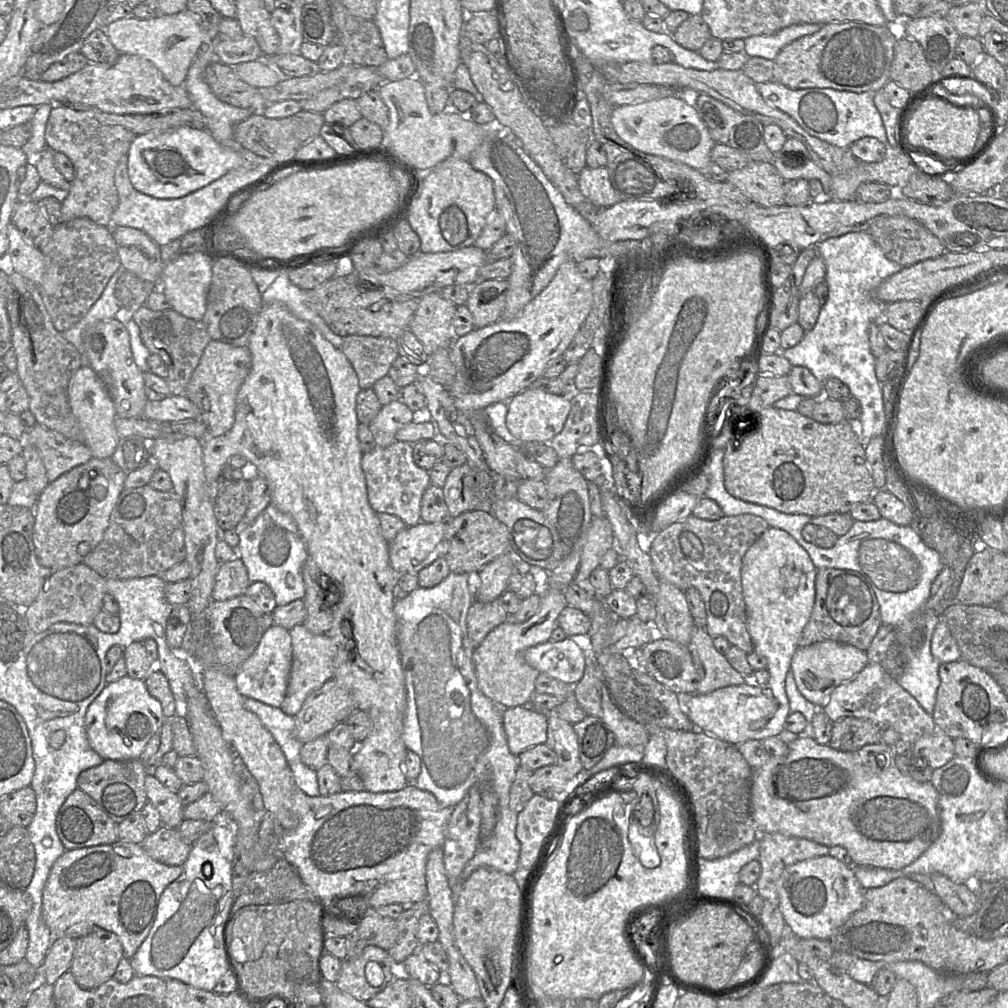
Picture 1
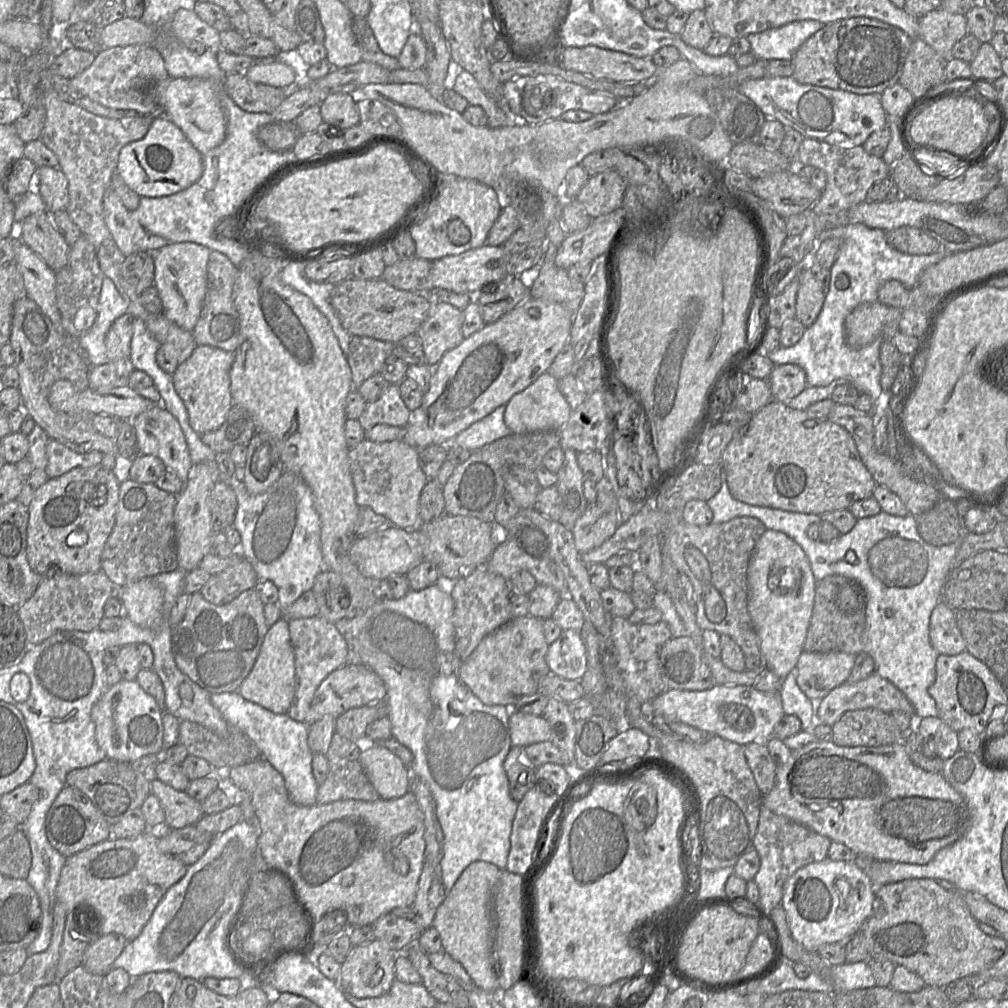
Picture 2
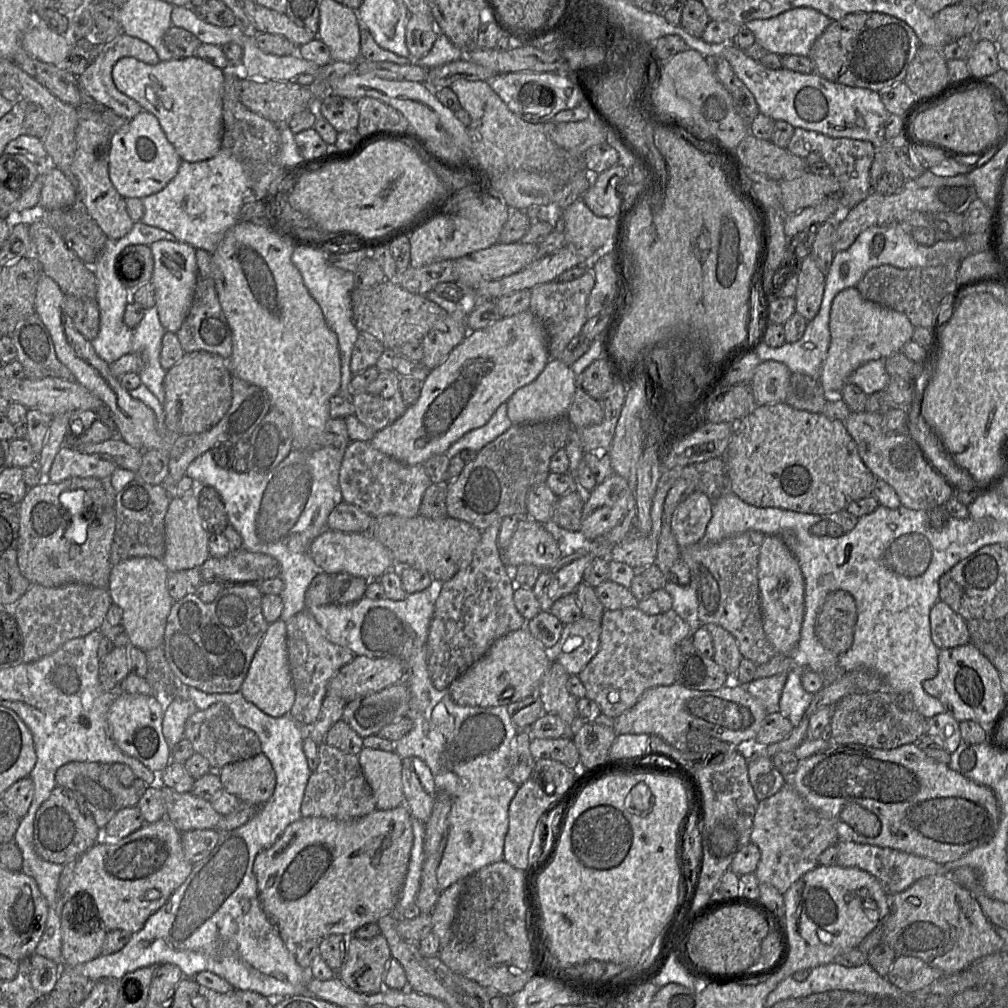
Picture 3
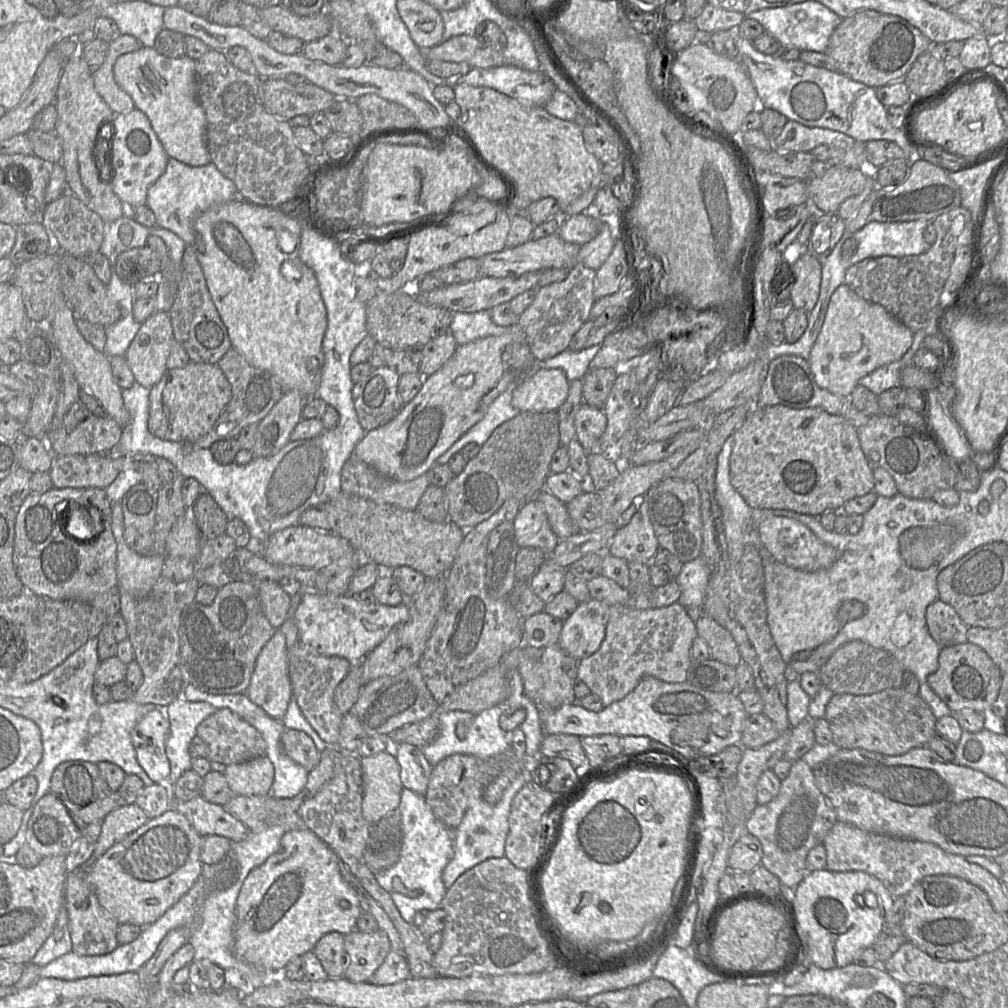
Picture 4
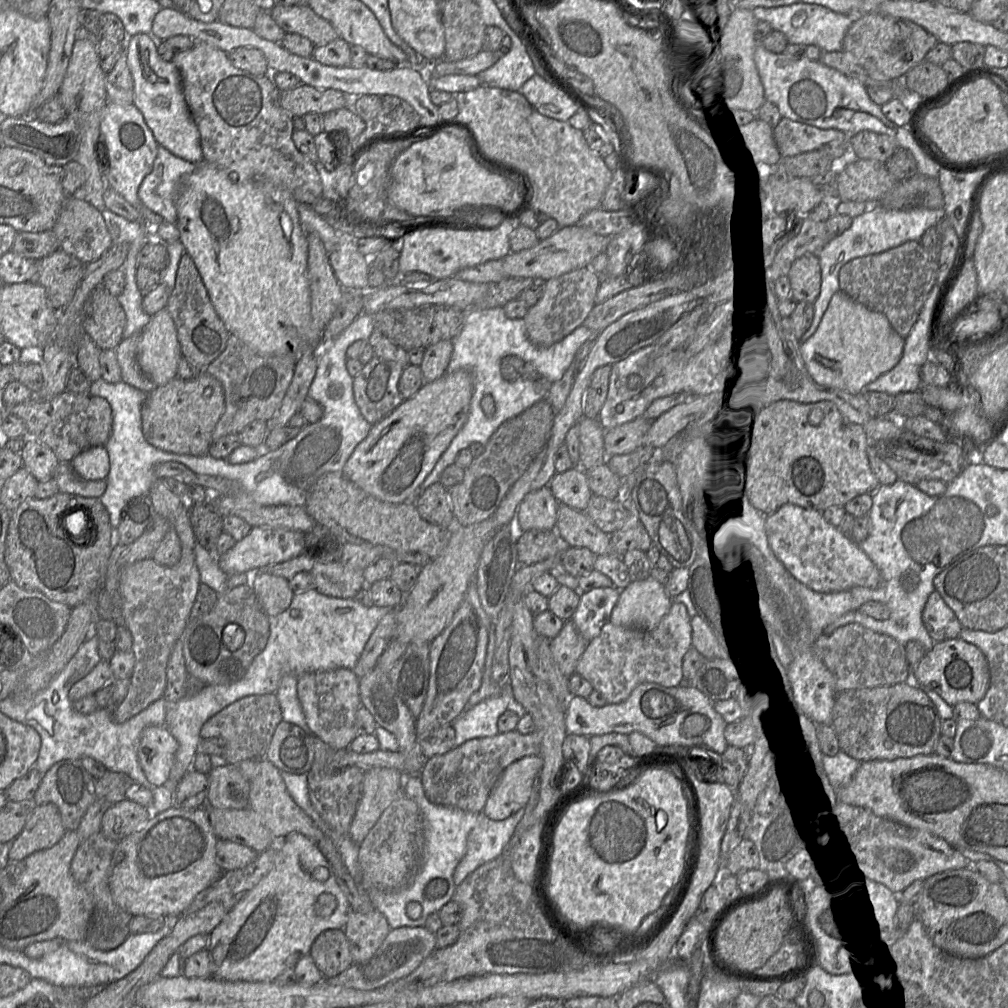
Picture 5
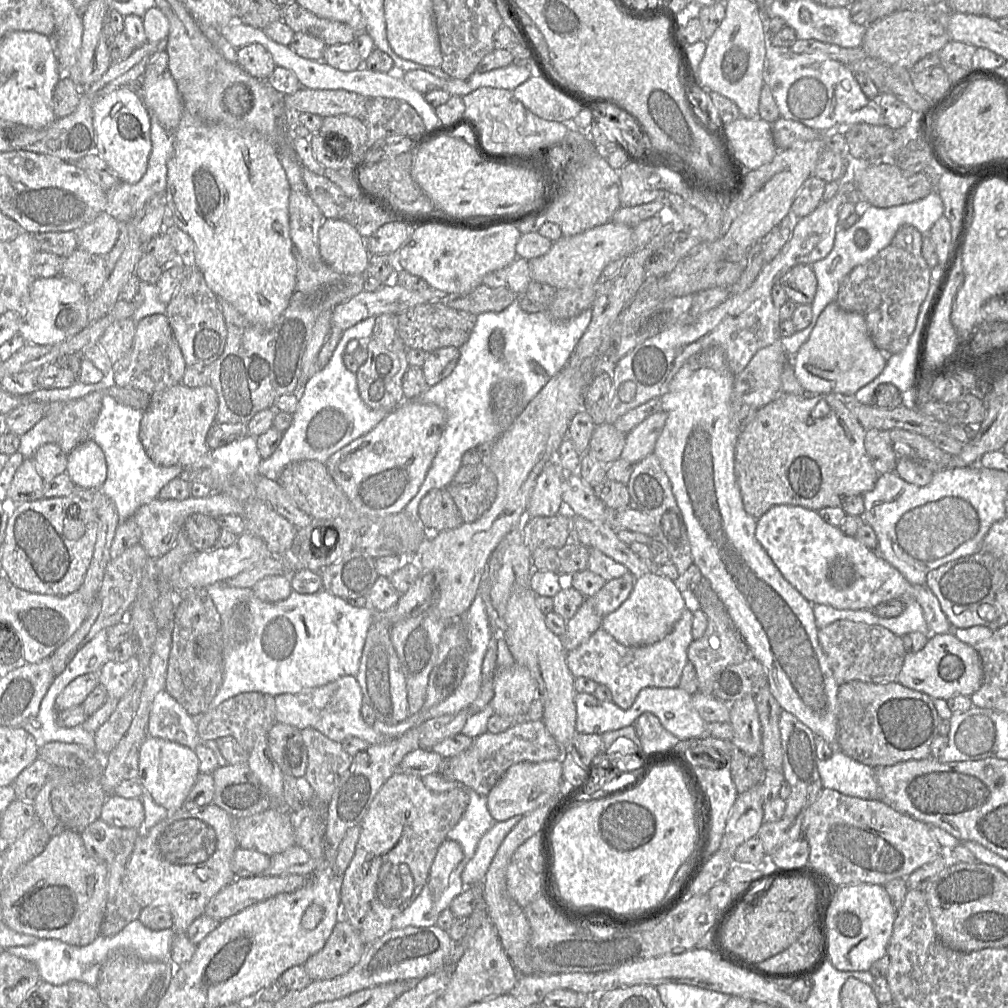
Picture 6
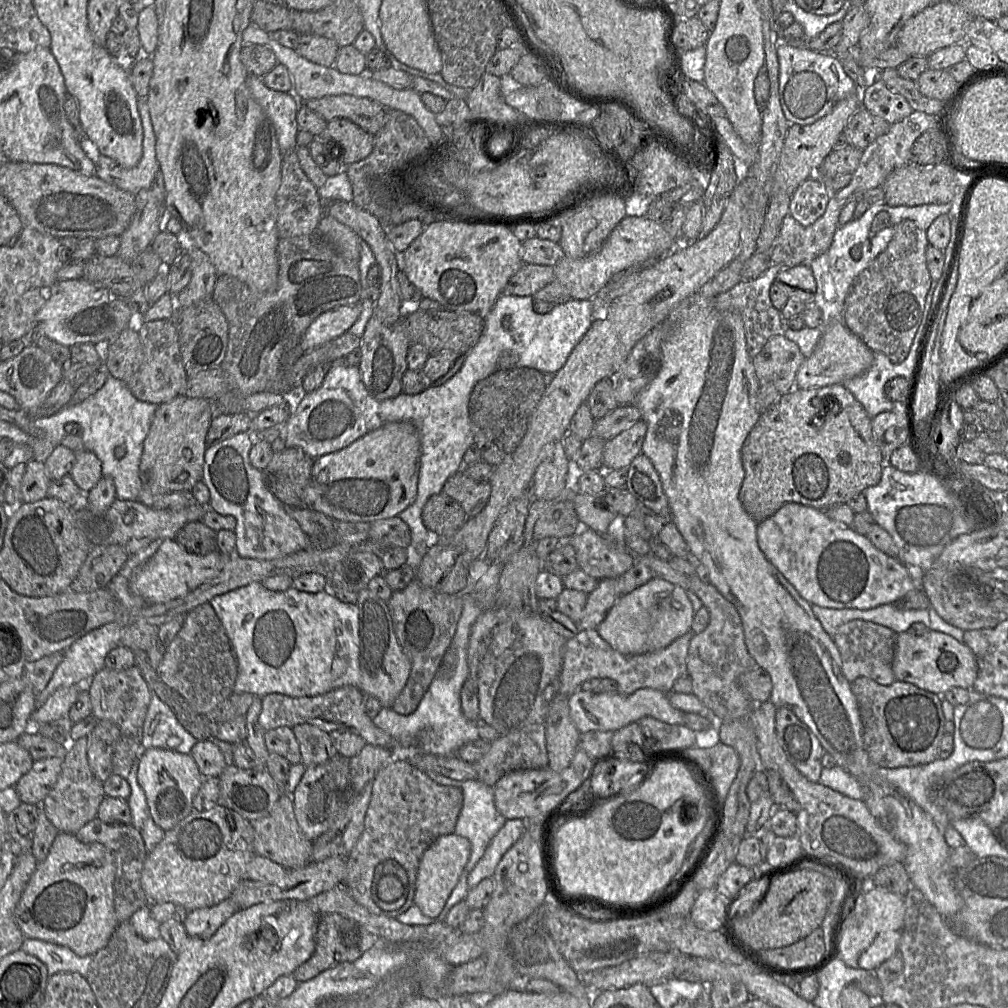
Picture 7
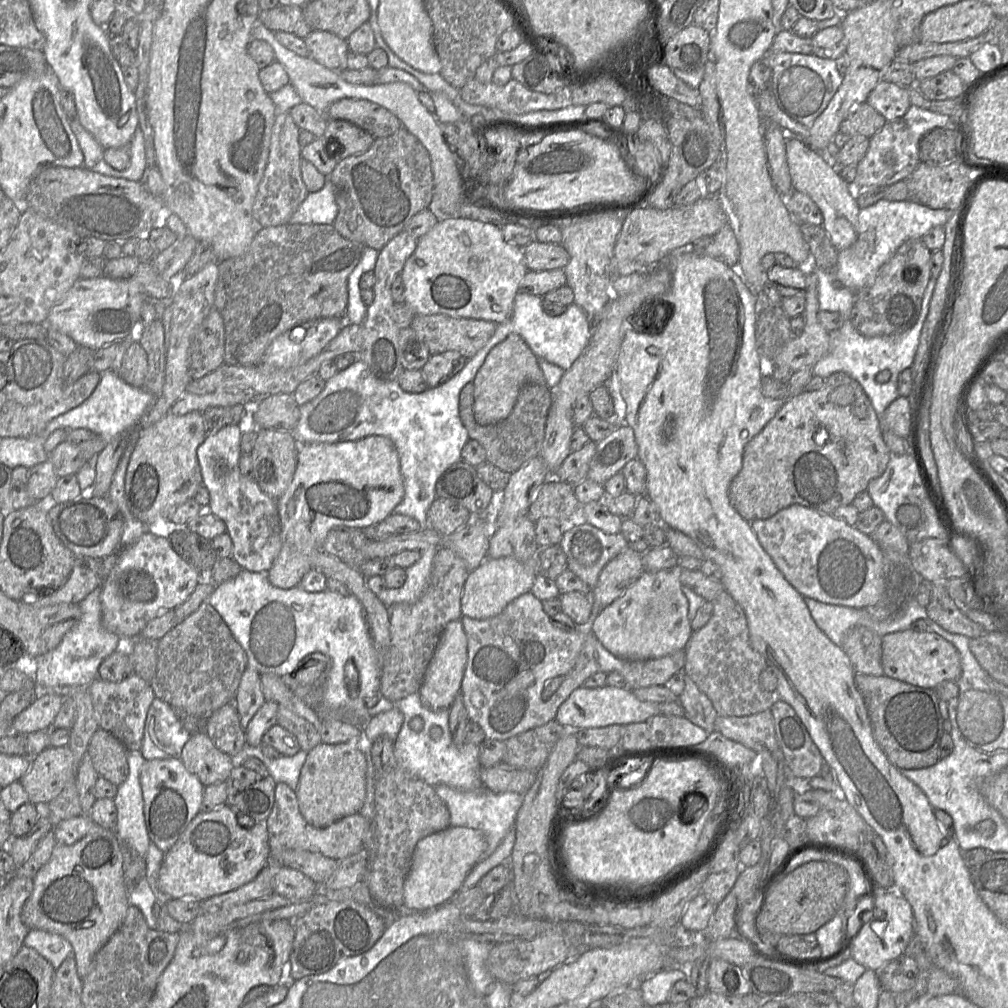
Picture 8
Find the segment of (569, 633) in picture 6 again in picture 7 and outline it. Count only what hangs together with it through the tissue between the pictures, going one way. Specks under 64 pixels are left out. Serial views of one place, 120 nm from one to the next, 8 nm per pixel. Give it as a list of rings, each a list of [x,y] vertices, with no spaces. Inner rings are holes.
[[[618,579],[599,580],[596,589],[587,595],[587,603],[578,622],[579,630],[596,629],[604,621],[618,597]]]

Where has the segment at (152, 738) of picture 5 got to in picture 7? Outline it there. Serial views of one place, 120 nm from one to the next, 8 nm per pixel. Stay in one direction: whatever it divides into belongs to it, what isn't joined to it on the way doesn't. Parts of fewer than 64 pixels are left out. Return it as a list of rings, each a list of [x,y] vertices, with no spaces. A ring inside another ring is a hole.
[[[149,748],[141,750],[137,780],[145,793],[150,817],[166,832],[194,810],[192,800],[202,784],[203,777],[190,754]]]

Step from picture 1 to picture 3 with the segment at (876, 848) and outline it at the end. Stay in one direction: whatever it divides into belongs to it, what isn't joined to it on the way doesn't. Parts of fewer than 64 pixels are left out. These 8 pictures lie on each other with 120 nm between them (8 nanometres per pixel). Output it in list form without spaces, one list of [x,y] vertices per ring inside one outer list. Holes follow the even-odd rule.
[[[829,741],[826,749],[799,760],[796,771],[787,781],[821,816],[834,822],[838,840],[892,848],[940,865],[956,861],[971,850],[989,843],[999,827],[1000,809],[990,788],[930,758],[914,743],[883,750],[862,744],[836,744]],[[847,803],[856,803],[875,814],[881,825],[880,833],[867,837],[842,821],[840,812]]]

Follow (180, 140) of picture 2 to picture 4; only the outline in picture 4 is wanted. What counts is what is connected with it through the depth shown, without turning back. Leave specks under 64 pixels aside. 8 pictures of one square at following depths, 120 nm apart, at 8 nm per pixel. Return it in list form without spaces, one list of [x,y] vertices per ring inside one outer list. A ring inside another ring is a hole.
[[[134,108],[127,114],[117,114],[110,124],[110,139],[103,138],[97,147],[97,156],[102,166],[109,169],[105,156],[109,153],[111,179],[109,183],[115,195],[128,208],[146,205],[148,188],[164,173],[168,156],[153,131],[147,116]]]

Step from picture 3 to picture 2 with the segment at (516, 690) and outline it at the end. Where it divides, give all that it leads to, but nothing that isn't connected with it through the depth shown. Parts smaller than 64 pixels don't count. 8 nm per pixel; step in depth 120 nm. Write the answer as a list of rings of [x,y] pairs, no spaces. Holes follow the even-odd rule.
[[[524,616],[487,635],[461,663],[459,679],[486,705],[513,707],[523,696],[538,692],[540,680],[550,673],[546,661],[549,645],[543,632],[543,619]]]

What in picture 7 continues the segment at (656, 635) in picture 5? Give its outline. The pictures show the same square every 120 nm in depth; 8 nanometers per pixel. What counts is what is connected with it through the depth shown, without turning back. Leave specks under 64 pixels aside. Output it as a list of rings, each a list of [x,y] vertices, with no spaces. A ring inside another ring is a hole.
[[[596,629],[579,630],[565,645],[562,670],[559,676],[559,694],[570,697],[579,690],[583,682],[592,678],[615,680],[618,684],[618,693],[624,696],[631,695],[642,688],[669,693],[672,691],[675,680],[687,671],[686,661],[692,635],[692,632],[687,632],[659,651],[640,655],[624,655],[614,650]]]

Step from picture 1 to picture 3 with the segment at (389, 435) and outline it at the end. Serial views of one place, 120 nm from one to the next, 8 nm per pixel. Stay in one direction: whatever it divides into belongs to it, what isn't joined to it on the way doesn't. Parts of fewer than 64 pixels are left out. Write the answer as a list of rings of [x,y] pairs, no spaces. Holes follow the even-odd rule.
[[[394,370],[380,371],[377,378],[371,382],[363,391],[353,393],[351,396],[354,406],[354,415],[365,426],[377,432],[396,421],[407,409],[399,389],[400,376]]]

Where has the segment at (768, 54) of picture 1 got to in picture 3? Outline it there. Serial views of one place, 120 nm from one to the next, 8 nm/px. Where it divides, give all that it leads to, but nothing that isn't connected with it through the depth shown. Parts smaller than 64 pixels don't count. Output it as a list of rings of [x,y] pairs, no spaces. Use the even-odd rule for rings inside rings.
[[[798,7],[783,12],[769,19],[753,20],[745,23],[755,36],[756,43],[780,56],[808,56],[815,40],[823,33],[833,20],[821,12],[807,7]]]

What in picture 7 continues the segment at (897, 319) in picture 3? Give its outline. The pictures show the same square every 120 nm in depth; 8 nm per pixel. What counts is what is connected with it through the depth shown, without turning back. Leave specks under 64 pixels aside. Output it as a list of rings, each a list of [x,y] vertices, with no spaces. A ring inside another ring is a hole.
[[[843,321],[833,322],[824,331],[812,355],[800,365],[795,385],[800,389],[811,389],[843,383],[866,372],[872,363],[873,351]]]

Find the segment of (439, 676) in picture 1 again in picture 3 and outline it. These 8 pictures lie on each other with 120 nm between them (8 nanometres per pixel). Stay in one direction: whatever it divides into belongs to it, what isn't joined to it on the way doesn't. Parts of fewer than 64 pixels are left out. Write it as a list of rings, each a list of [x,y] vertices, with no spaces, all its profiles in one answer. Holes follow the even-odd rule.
[[[425,589],[420,592],[415,592],[412,594],[408,594],[404,600],[394,601],[390,599],[380,599],[380,600],[372,600],[366,597],[363,597],[359,601],[349,604],[349,605],[337,605],[337,604],[327,604],[324,606],[317,606],[306,608],[313,615],[317,623],[320,625],[327,638],[334,644],[337,644],[342,647],[346,647],[350,649],[356,656],[366,656],[369,658],[384,658],[389,656],[395,656],[402,659],[407,667],[407,675],[405,677],[405,682],[408,686],[410,692],[410,701],[409,701],[409,709],[406,717],[409,718],[413,725],[411,730],[403,736],[400,740],[395,743],[395,751],[402,758],[407,757],[418,757],[423,760],[427,766],[430,768],[431,773],[433,775],[435,786],[437,792],[442,791],[447,793],[452,801],[452,807],[449,815],[449,832],[448,832],[448,840],[446,844],[446,848],[444,850],[442,859],[437,868],[437,880],[442,888],[442,890],[447,889],[453,883],[459,880],[465,880],[471,874],[476,871],[490,865],[492,863],[500,862],[504,860],[504,843],[505,837],[509,829],[509,805],[514,798],[516,792],[518,791],[519,785],[514,783],[509,778],[509,757],[511,750],[511,742],[518,733],[518,729],[512,722],[508,711],[507,706],[497,706],[497,707],[489,707],[489,708],[481,708],[481,707],[469,707],[469,706],[460,706],[456,704],[450,697],[448,689],[446,690],[438,690],[436,689],[430,679],[430,675],[427,668],[427,637],[428,631],[430,627],[430,623],[434,613],[434,597],[432,597],[429,592]]]

